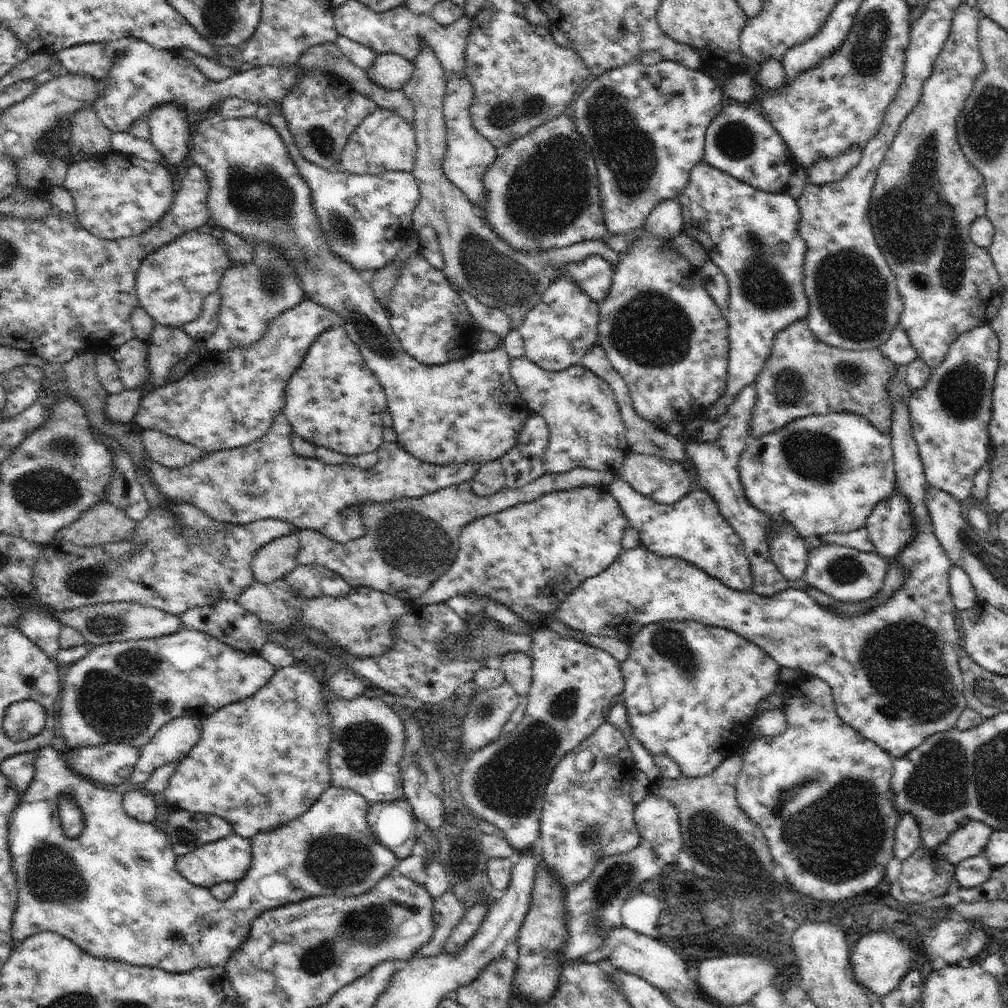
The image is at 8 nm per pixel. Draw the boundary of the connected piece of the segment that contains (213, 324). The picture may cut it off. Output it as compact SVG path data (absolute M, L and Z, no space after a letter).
M213 292L205 298L205 302L202 314L180 327L190 338L194 338L200 344L206 342L217 329L217 310L221 303L220 293Z

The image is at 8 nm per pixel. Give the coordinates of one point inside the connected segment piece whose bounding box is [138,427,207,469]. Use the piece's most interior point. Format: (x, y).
(169, 452)

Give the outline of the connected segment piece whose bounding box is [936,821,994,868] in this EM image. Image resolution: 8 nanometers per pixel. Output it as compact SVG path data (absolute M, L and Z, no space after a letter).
M970 821L962 829L951 834L936 852L956 868L962 861L982 853L993 832L993 828L987 824Z

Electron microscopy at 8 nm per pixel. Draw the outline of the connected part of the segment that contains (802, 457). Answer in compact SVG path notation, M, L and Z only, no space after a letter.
M846 412L796 419L779 431L750 442L741 454L738 470L748 502L762 512L770 512L770 516L781 515L792 523L809 544L809 550L826 545L821 542L824 535L864 527L876 504L893 495L897 488L890 434L883 435L861 415Z

